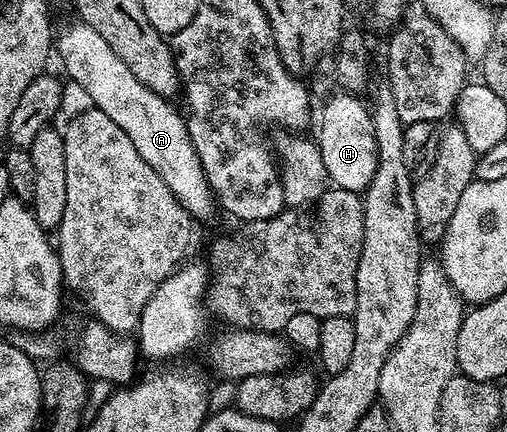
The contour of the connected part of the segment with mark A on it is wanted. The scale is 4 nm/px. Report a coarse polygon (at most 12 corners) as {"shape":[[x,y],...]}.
{"shape":[[93,26],[57,36],[66,79],[125,130],[196,221],[217,212],[184,113]]}

